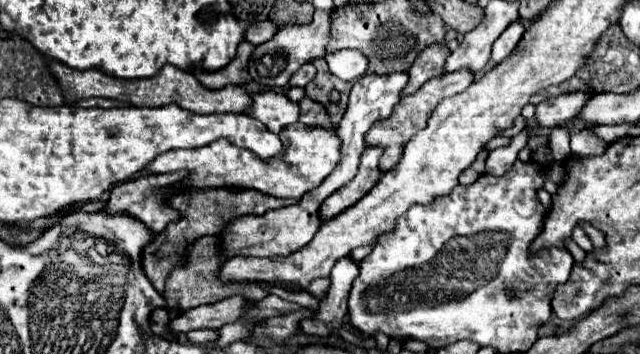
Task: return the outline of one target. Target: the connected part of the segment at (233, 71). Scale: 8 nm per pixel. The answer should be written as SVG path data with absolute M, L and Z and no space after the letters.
M243 40L241 46L237 48L237 56L233 58L233 62L229 62L229 66L217 70L217 72L203 72L203 70L195 70L195 78L207 86L207 88L213 88L213 90L219 90L219 88L225 88L229 84L245 84L249 82L249 72L247 72L247 62L249 62L249 56L253 52L255 44Z

